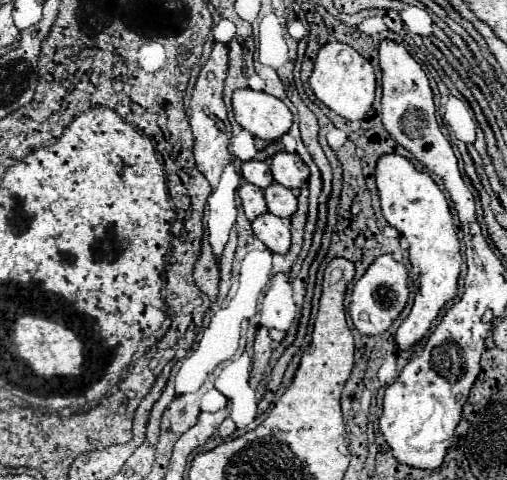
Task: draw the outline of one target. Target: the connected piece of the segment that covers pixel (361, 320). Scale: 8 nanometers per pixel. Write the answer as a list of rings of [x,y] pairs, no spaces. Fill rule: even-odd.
[[[383,254],[373,260],[373,264],[367,268],[367,272],[355,282],[349,302],[349,314],[353,320],[353,326],[361,334],[377,336],[383,334],[393,320],[401,314],[401,310],[407,304],[409,298],[409,286],[407,286],[407,270],[401,262],[393,258],[393,254]]]

